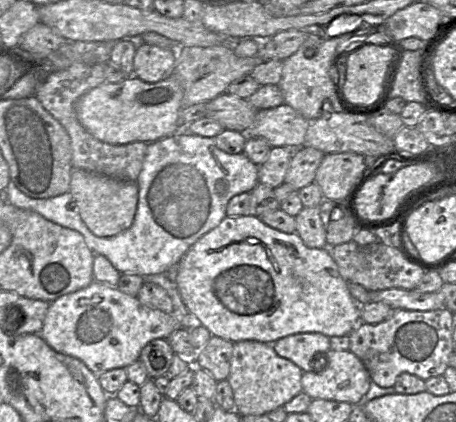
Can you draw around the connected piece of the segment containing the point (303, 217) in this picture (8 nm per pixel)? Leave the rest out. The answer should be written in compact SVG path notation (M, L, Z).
M319 206L304 207L295 216L296 233L310 248L328 248Z

